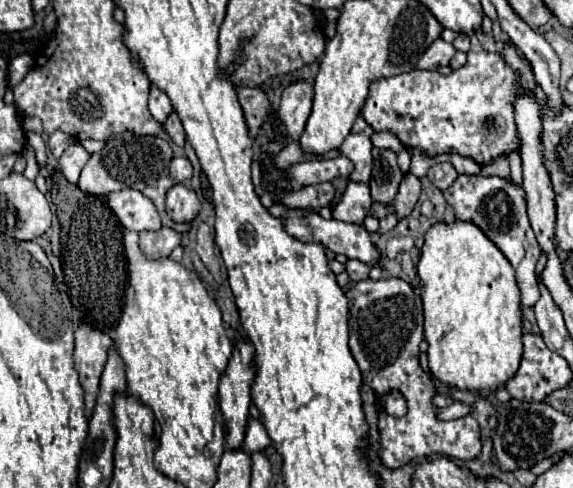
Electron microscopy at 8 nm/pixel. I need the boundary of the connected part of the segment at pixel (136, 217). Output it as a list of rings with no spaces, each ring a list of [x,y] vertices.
[[[123,189],[117,193],[107,195],[107,203],[117,215],[117,219],[123,223],[123,227],[131,231],[145,231],[145,229],[159,229],[161,217],[149,197],[145,197],[141,191],[135,189]]]

